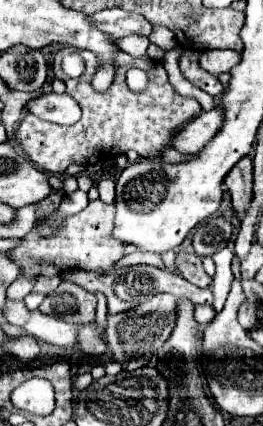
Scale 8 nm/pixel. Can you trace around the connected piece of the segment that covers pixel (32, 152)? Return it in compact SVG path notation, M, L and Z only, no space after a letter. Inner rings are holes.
M64 47L54 56L54 64L52 64L54 76L66 84L66 92L80 104L82 118L72 126L63 126L39 119L30 113L27 114L16 130L16 140L32 162L36 162L40 168L48 172L62 174L70 164L84 164L84 166L98 164L98 162L114 160L118 154L124 154L128 150L136 150L142 158L152 160L152 158L158 158L170 146L174 134L182 128L184 122L190 122L202 112L196 100L182 98L172 90L172 86L168 84L166 70L160 66L160 62L152 58L139 59L139 62L142 62L142 70L146 70L150 78L148 90L144 94L132 94L126 88L127 70L123 68L123 60L131 60L133 67L137 66L136 58L125 52L119 52L114 58L116 68L114 84L110 86L108 92L98 94L90 86L92 74L96 70L96 58L92 56L92 52ZM72 52L78 52L84 59L84 74L80 78L68 78L62 70L62 58Z

